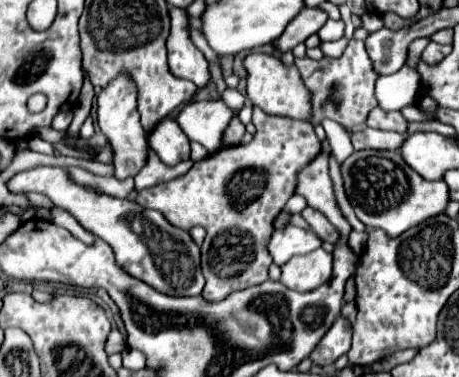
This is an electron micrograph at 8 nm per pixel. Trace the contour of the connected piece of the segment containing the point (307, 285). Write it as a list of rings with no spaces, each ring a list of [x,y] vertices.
[[[317,249],[307,255],[293,257],[281,269],[283,269],[283,275],[279,281],[285,287],[301,291],[301,293],[313,291],[315,287],[323,285],[331,277],[333,257],[329,253],[325,253],[323,249]]]

